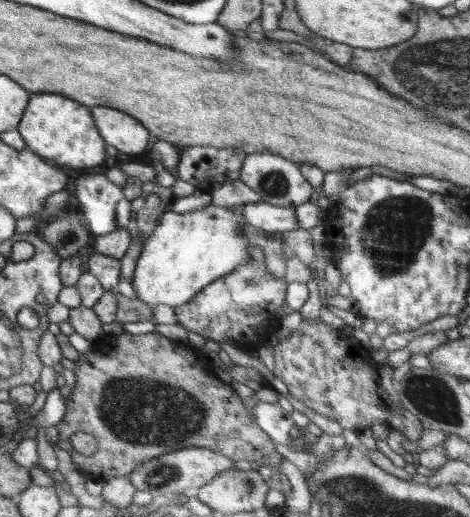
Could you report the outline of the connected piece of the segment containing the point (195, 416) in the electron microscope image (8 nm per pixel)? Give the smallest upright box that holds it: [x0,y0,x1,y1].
[56,330,283,480]

